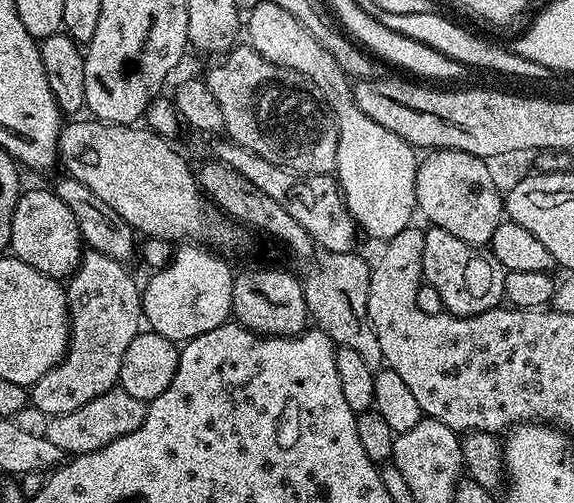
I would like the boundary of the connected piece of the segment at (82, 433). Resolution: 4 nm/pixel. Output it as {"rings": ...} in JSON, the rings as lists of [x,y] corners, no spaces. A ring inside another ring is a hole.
{"rings":[[[119,386],[106,390],[106,394],[98,394],[86,406],[78,406],[78,410],[70,410],[70,414],[53,416],[46,426],[44,437],[58,446],[64,454],[81,456],[94,450],[102,450],[110,442],[138,430],[148,413],[145,401],[134,398],[134,394],[126,394]]]}

